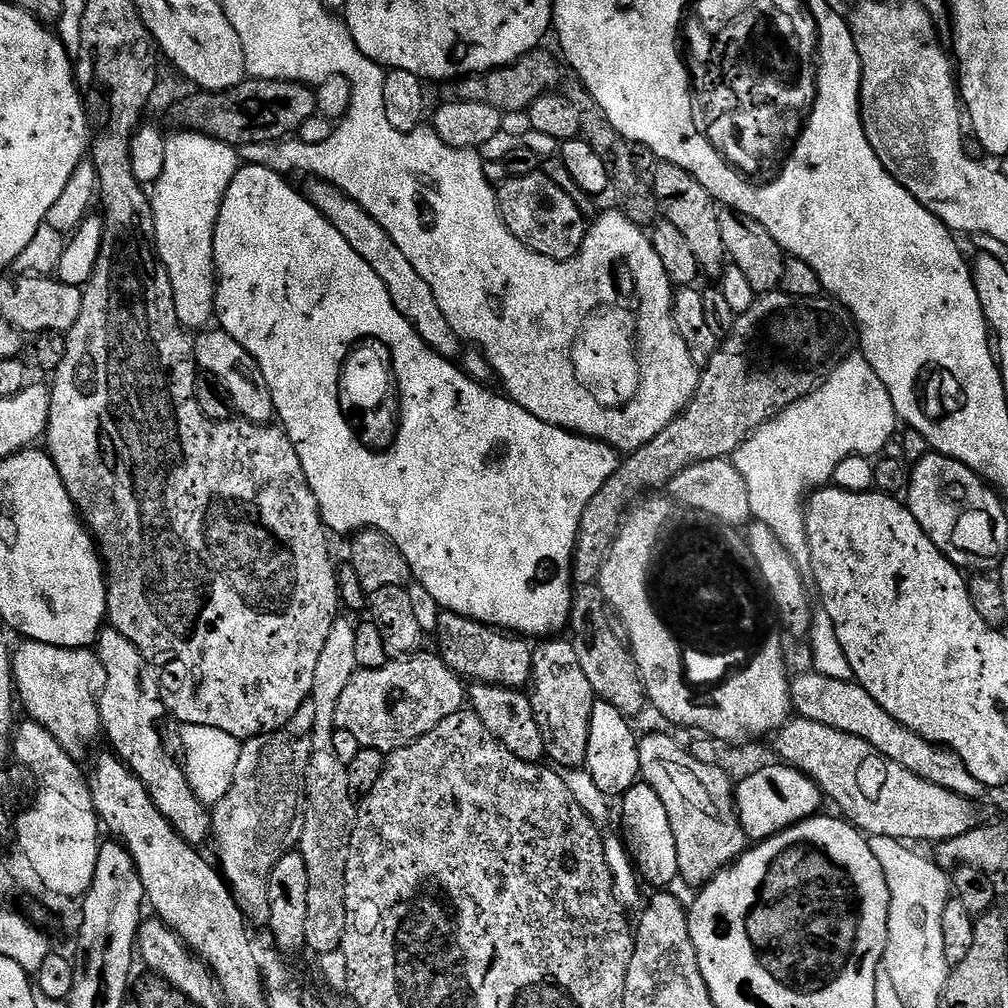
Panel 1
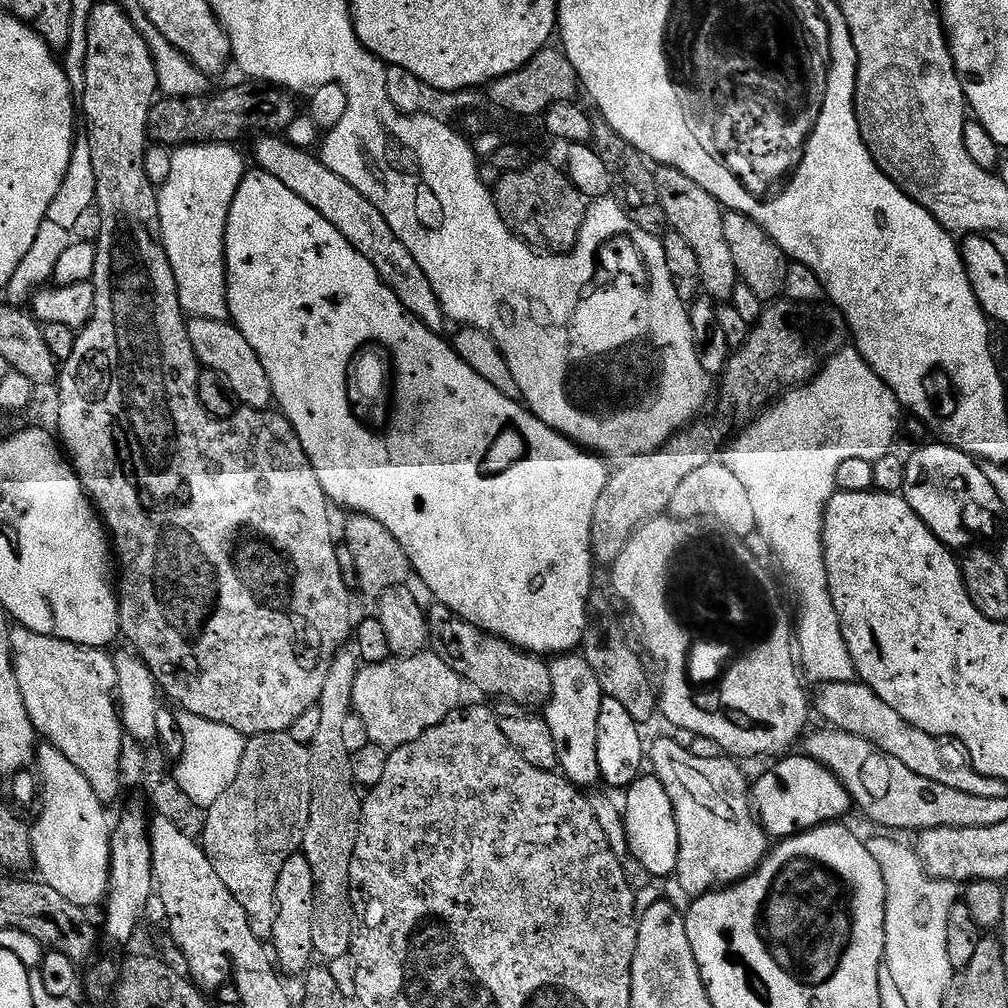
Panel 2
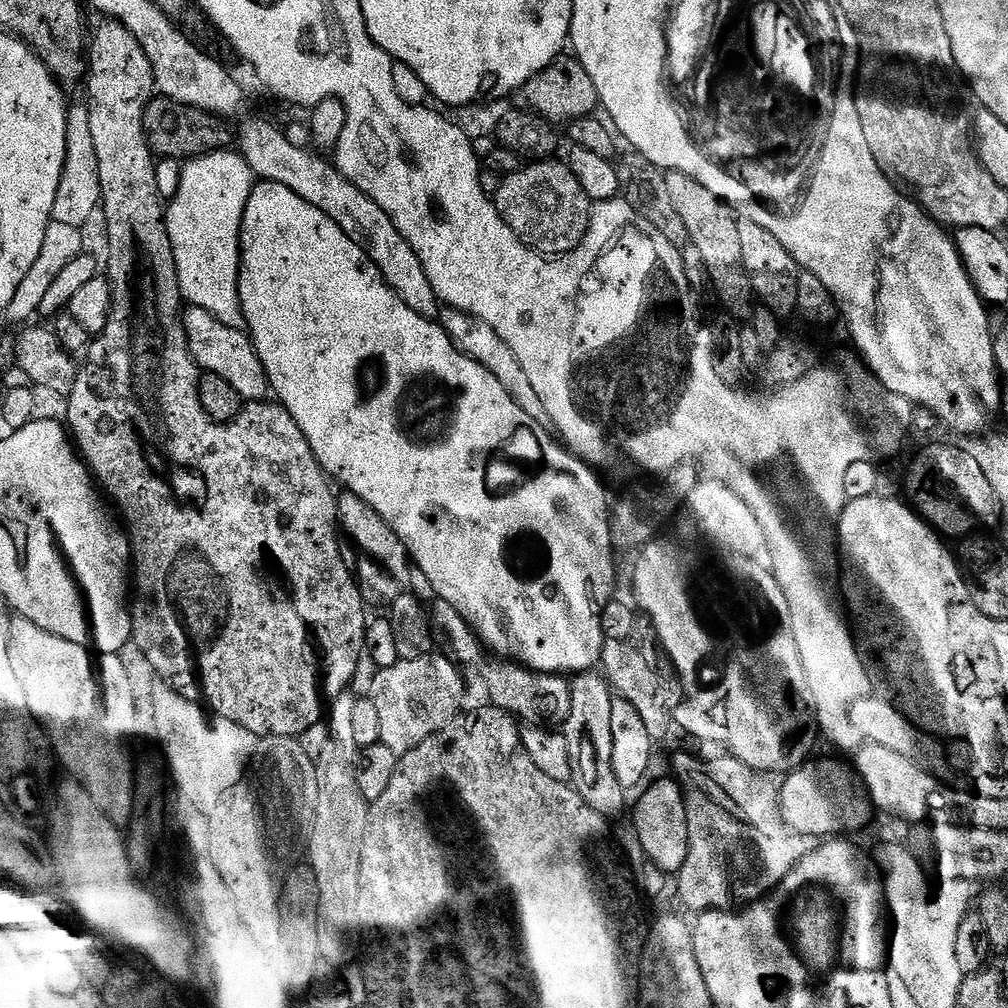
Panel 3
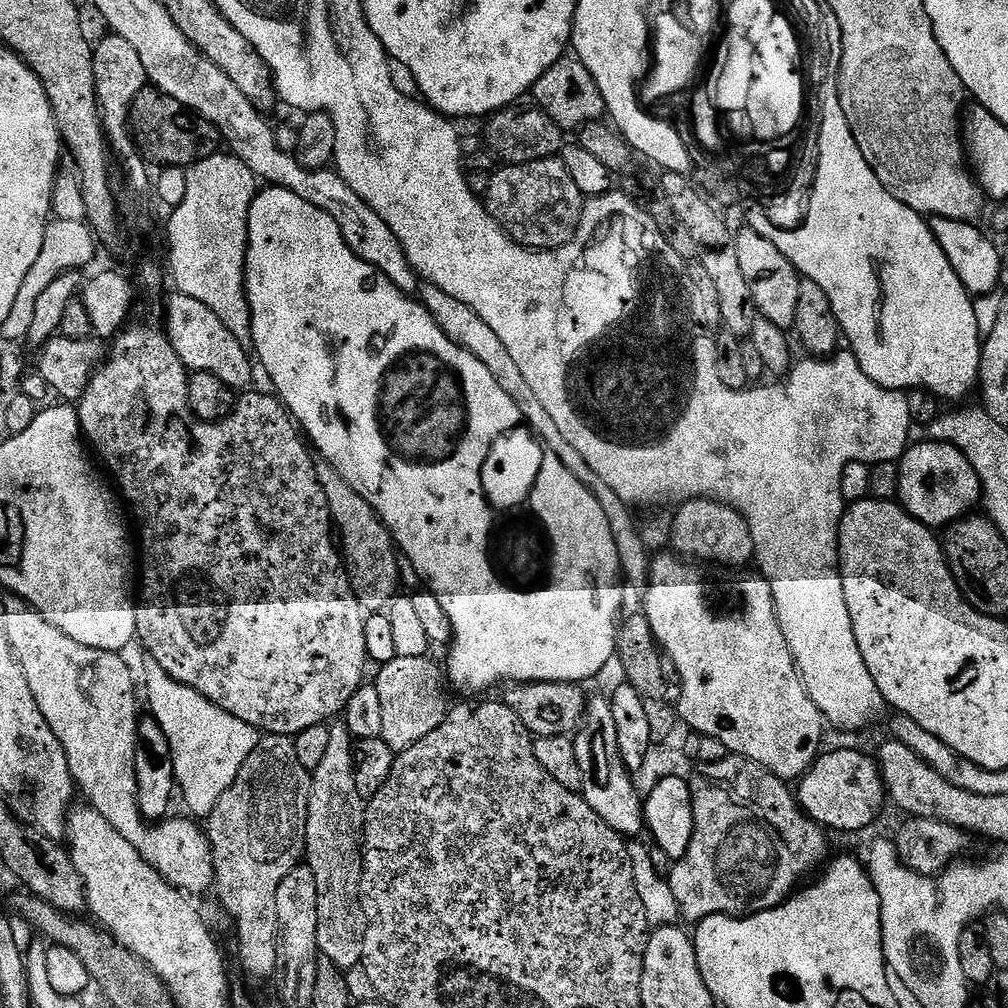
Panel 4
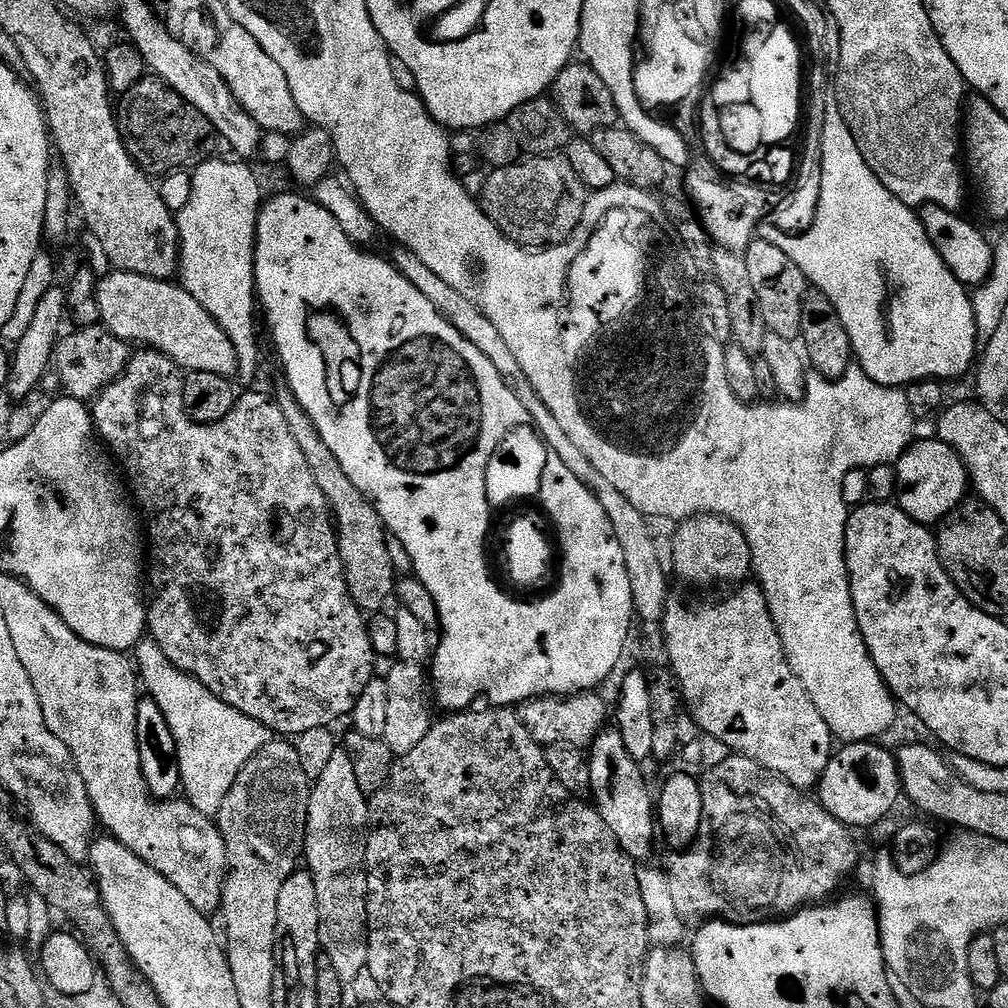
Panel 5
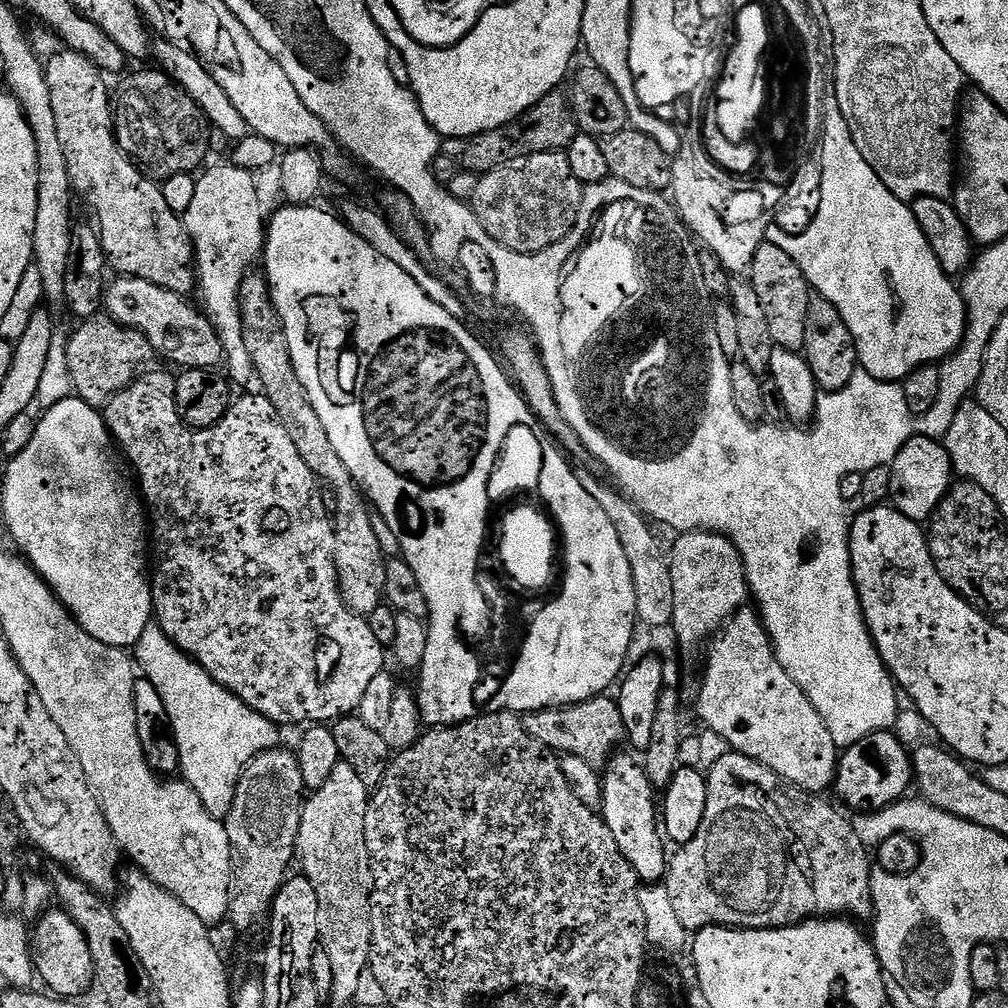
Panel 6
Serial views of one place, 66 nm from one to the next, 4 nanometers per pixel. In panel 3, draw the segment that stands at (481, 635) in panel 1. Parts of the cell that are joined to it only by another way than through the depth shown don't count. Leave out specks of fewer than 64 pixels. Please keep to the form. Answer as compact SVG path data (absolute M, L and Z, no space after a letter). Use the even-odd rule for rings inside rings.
M435 599L428 608L429 639L442 656L463 671L476 674L488 686L487 703L500 708L517 721L528 726L556 726L561 723L562 710L570 702L570 684L563 675L550 672L533 672L524 665L507 658L495 658L488 655L487 649L477 639L468 623L457 614L449 603ZM561 708L561 712L560 712Z

